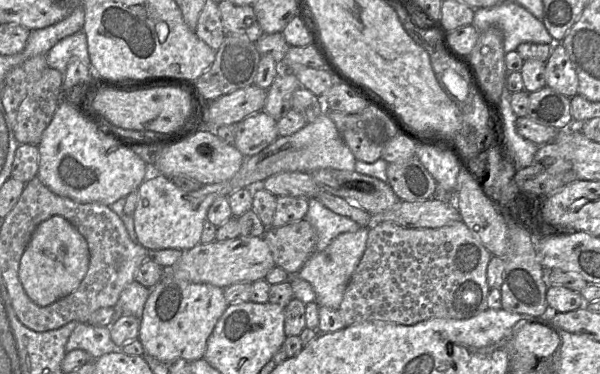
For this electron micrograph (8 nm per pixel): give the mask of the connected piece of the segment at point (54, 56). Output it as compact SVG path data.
M84 31L67 36L55 44L45 55L48 67L57 69L63 75L72 57L77 57L90 67L87 37Z

